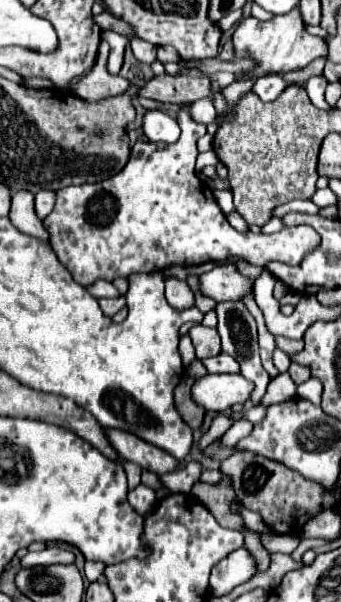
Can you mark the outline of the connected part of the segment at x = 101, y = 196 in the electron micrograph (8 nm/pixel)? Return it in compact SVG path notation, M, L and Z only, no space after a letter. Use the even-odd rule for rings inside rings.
M180 104L178 110L178 126L182 130L180 138L174 144L166 142L150 142L138 140L132 146L130 160L122 172L114 178L96 184L68 186L58 190L54 210L44 218L44 226L50 232L50 246L54 248L58 260L68 268L72 278L88 286L94 280L114 280L118 276L126 278L134 272L162 272L170 266L198 266L204 262L220 262L230 256L240 256L250 264L262 266L268 262L282 262L288 266L298 266L310 252L314 252L320 244L316 230L308 224L286 226L276 234L254 234L254 232L238 232L230 226L226 216L222 214L214 194L208 184L194 174L194 164L198 156L196 140L206 134L206 124L200 124L190 114L190 104Z

